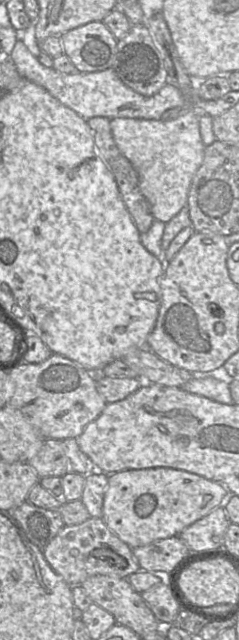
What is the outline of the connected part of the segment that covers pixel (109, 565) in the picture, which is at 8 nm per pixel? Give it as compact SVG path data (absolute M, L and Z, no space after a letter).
M90 517L81 524L65 525L42 552L49 565L71 586L81 585L95 575L128 578L140 570L133 549L113 533L102 518Z

